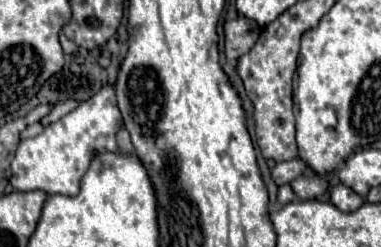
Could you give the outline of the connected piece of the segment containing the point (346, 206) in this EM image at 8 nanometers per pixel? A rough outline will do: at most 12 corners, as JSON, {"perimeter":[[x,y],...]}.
{"perimeter":[[331,188],[331,202],[341,212],[355,212],[365,202],[351,188]]}

